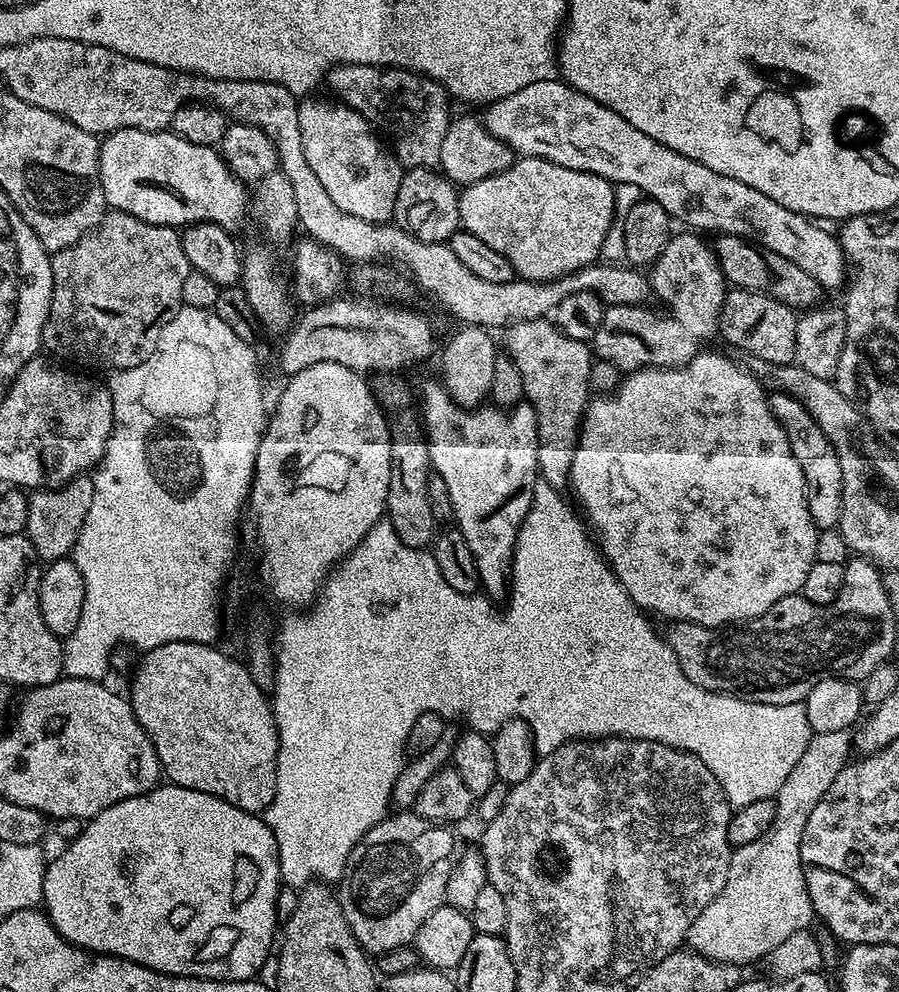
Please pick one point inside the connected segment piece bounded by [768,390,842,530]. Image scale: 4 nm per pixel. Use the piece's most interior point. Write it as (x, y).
(819, 464)

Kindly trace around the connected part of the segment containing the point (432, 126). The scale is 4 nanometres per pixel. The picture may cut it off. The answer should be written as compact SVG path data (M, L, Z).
M365 64L336 65L328 71L326 84L332 87L331 95L339 103L352 108L373 129L383 133L405 169L435 169L439 165L442 138L446 138L450 123L450 97L441 84L408 68L380 68Z

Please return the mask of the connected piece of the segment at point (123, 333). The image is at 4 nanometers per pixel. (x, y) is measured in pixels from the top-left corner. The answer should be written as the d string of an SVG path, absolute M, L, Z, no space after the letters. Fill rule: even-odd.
M112 210L97 228L90 229L69 248L51 253L51 257L52 301L42 330L43 347L49 348L57 361L73 360L88 368L119 370L138 366L150 358L158 346L162 326L178 314L182 305L182 285L190 269L186 250L182 250L180 232Z

